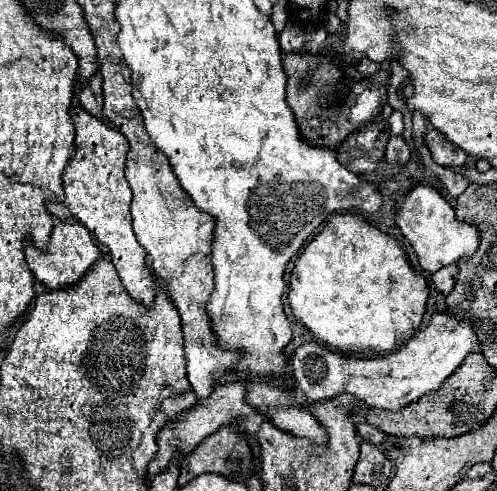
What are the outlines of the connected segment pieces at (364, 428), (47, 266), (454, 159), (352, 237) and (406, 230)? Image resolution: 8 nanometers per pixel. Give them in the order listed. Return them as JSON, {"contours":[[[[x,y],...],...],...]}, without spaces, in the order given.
{"contours":[[[[356,422],[356,432],[364,442],[372,442],[372,444],[380,444],[386,436],[378,432],[378,428],[368,426],[366,422]]],[[[78,220],[60,222],[52,230],[48,248],[44,252],[34,248],[30,242],[26,244],[26,262],[34,272],[36,280],[40,280],[46,288],[66,288],[70,284],[78,284],[82,276],[88,272],[88,268],[96,264],[96,260],[100,258],[102,258],[102,250],[94,244],[92,234],[82,224],[78,224]]],[[[426,128],[426,144],[436,164],[444,168],[460,168],[466,164],[468,156],[464,156],[460,148],[452,148],[452,144],[448,144],[448,140],[444,140],[434,128]]],[[[337,213],[337,216],[328,218],[322,232],[306,244],[300,258],[296,260],[288,300],[296,320],[328,346],[338,348],[340,352],[372,350],[382,354],[402,346],[410,334],[418,330],[426,310],[428,284],[422,274],[410,270],[398,240],[368,224],[360,214]]],[[[430,184],[414,186],[396,204],[396,224],[402,236],[412,244],[420,266],[430,274],[448,264],[456,264],[460,258],[472,256],[480,244],[480,232],[476,232],[476,228],[472,228],[470,224],[458,222],[454,208]]]]}

